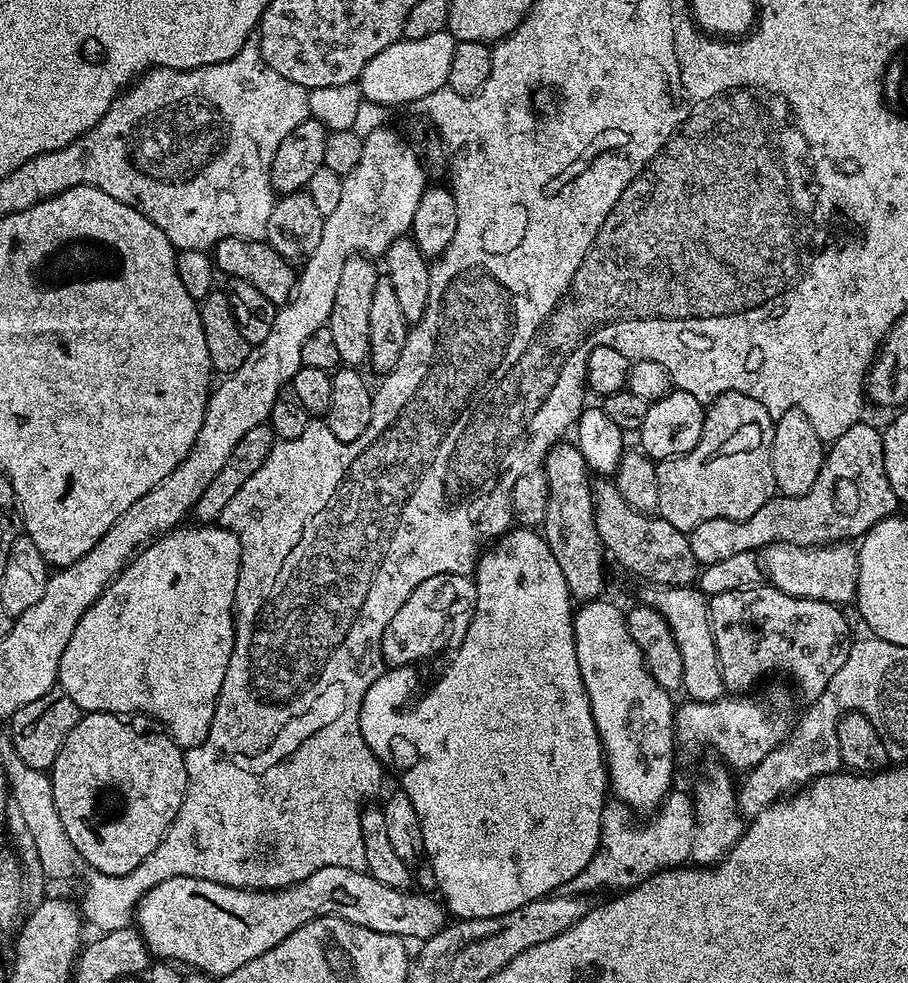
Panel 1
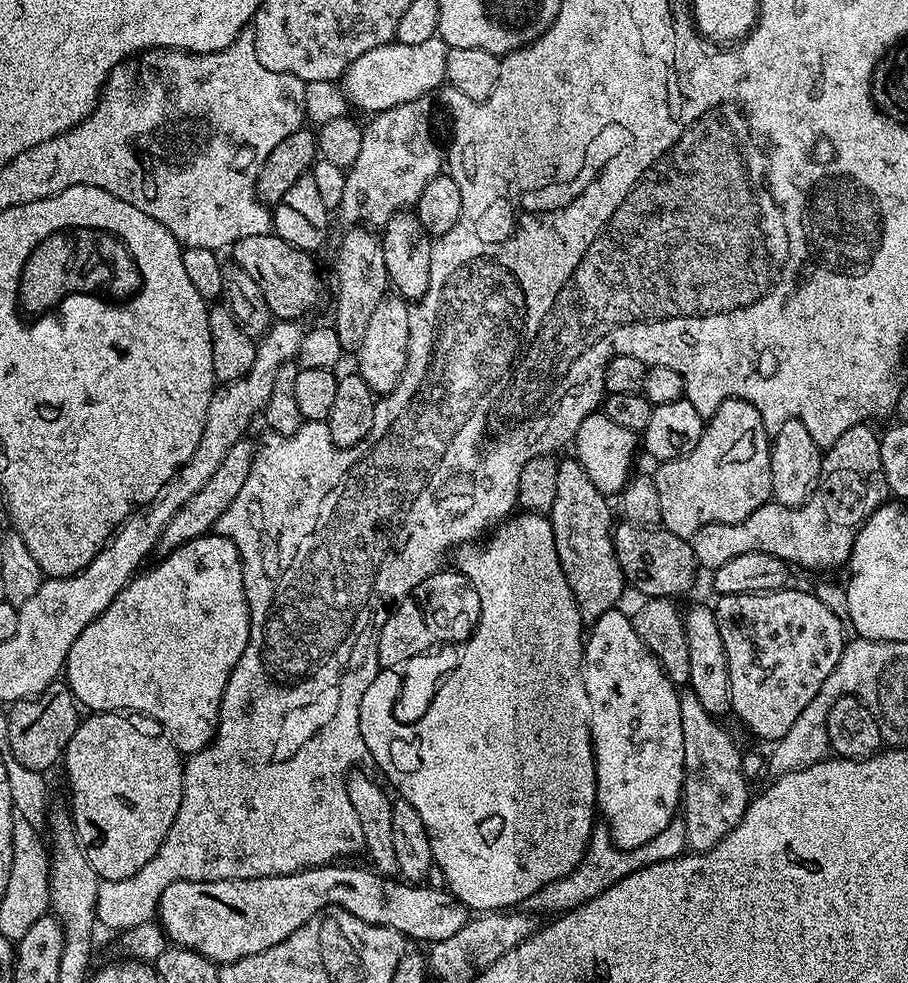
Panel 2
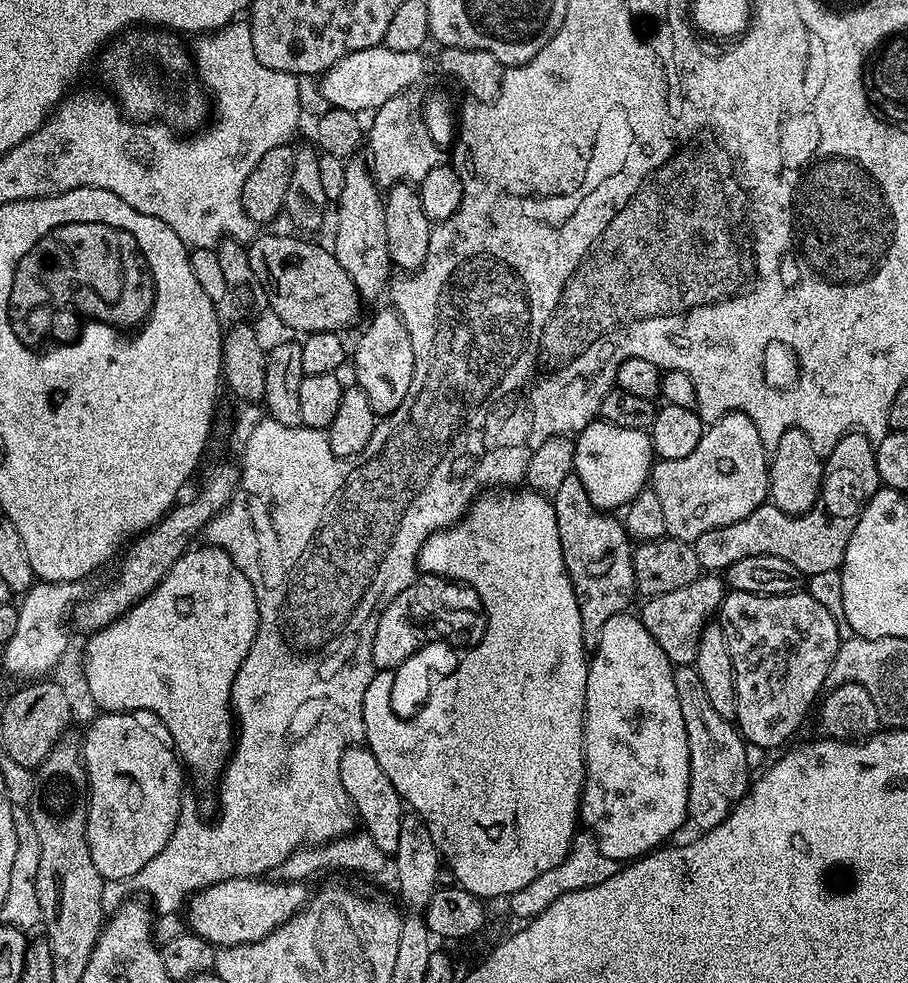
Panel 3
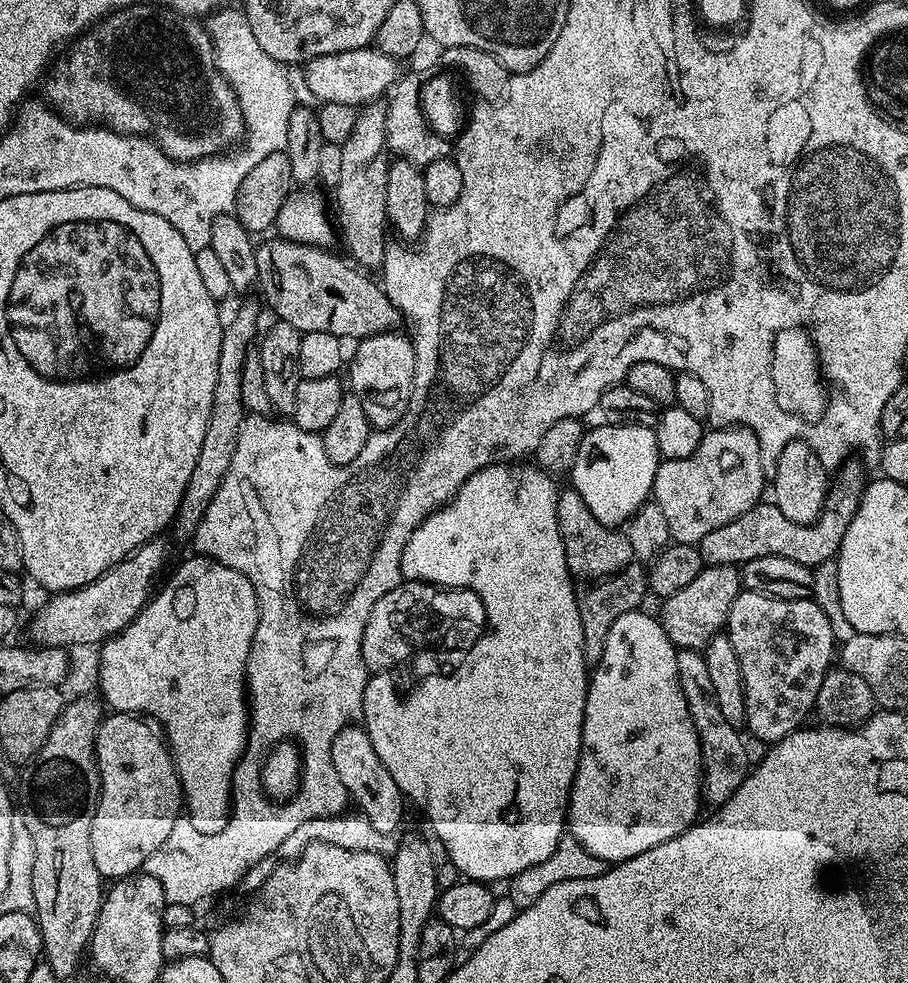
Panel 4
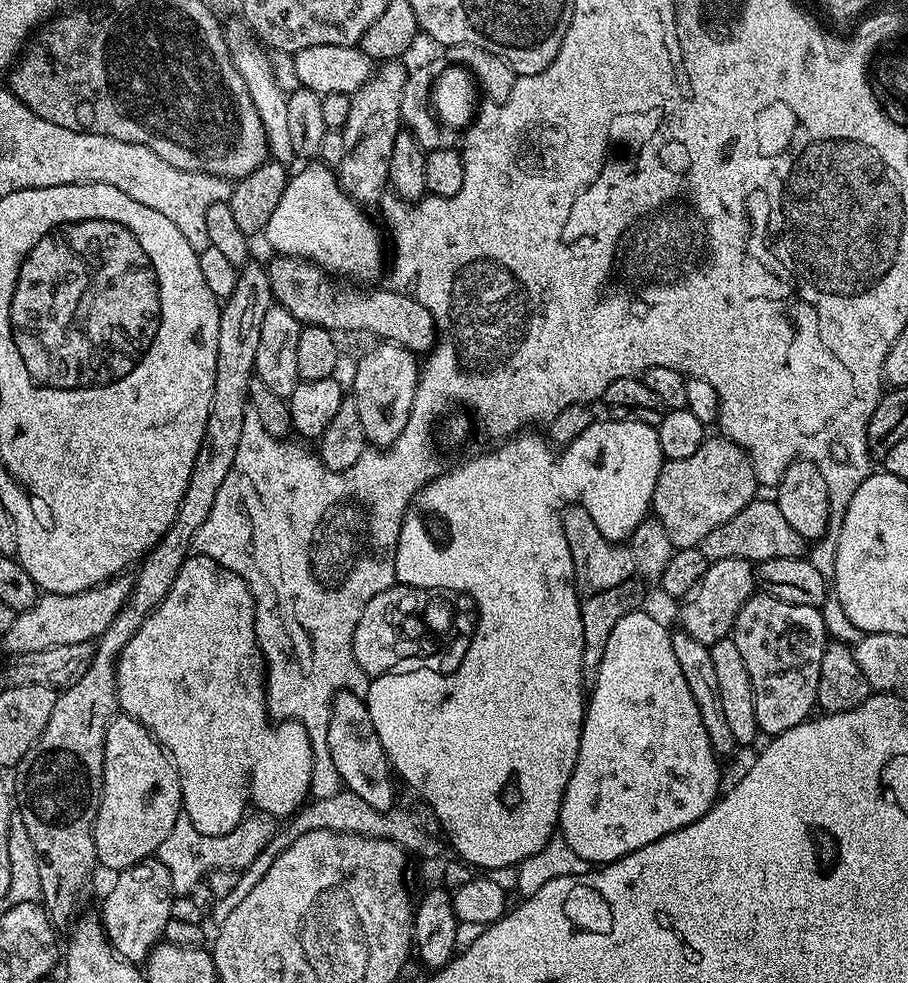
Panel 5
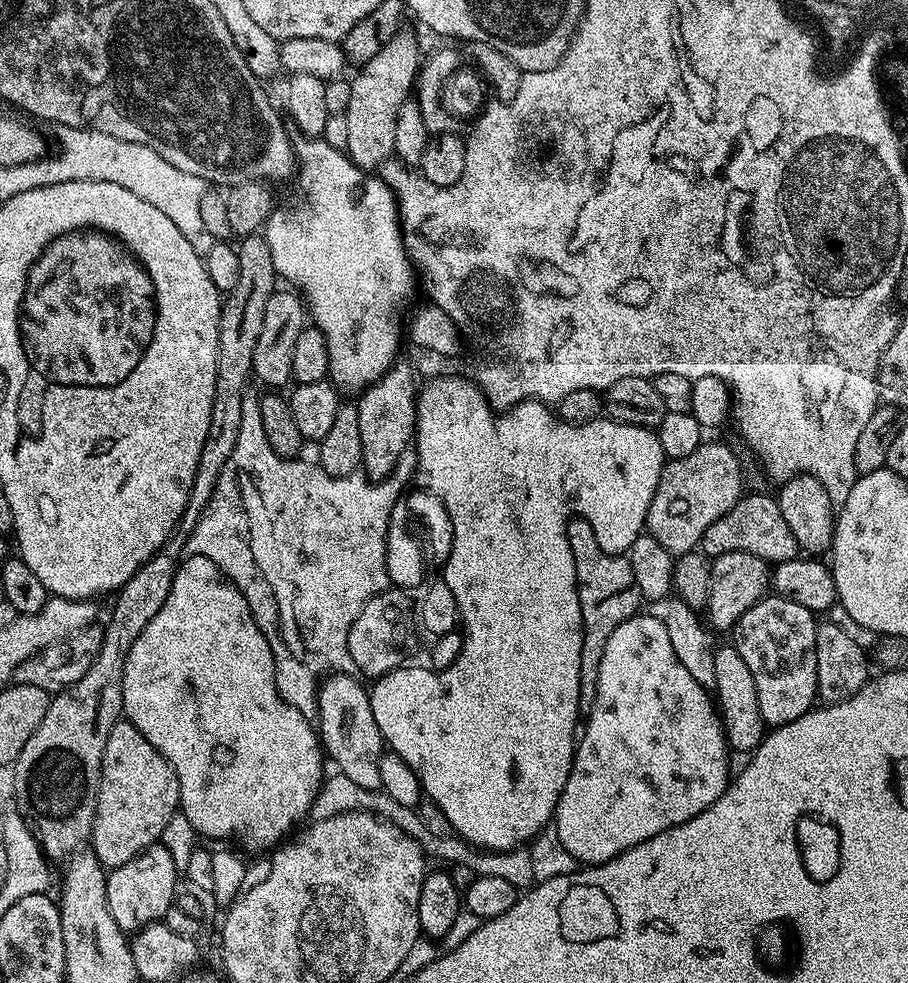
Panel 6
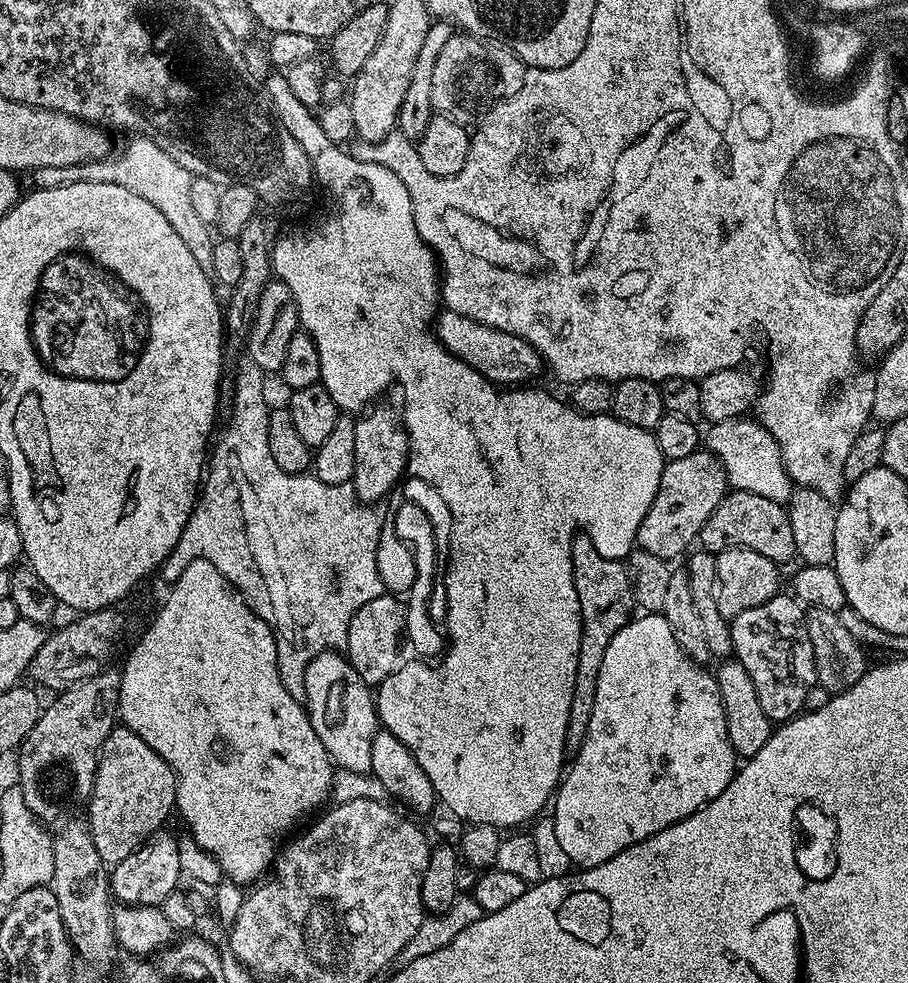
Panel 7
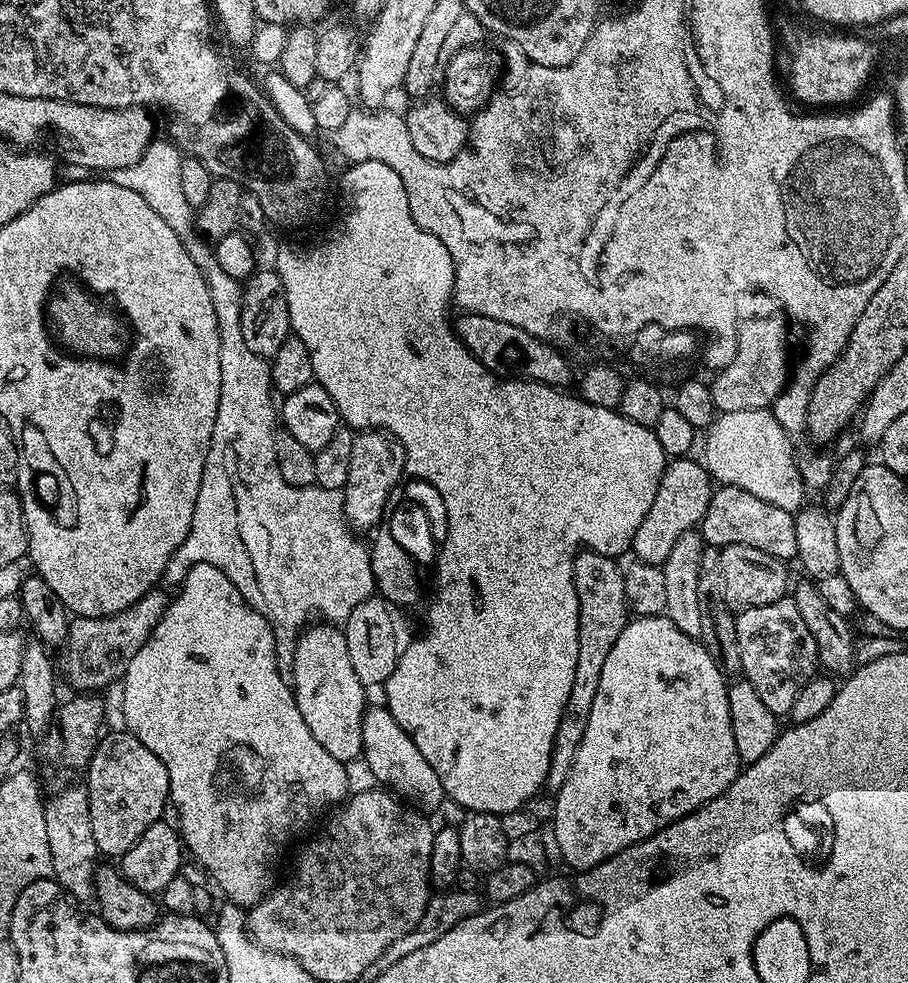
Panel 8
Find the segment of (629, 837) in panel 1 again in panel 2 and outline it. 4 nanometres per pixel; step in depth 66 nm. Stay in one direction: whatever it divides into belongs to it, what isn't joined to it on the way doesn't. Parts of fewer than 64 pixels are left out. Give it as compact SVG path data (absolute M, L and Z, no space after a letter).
M680 818L672 820L669 826L666 826L666 830L662 830L661 834L652 838L650 842L630 849L618 848L609 834L607 824L597 823L592 829L582 862L570 874L547 883L529 898L524 899L521 907L523 911L536 916L542 916L542 914L552 911L552 913L567 911L589 901L590 898L597 897L602 891L608 890L610 886L614 886L616 882L628 877L630 873L637 872L638 869L653 865L654 862L668 861L683 855L687 846L685 824Z

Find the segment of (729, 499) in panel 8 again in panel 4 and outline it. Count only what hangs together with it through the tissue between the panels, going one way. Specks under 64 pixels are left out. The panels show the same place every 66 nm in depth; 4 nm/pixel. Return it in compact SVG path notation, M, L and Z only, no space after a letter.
M761 502L756 504L746 514L734 518L734 522L726 522L726 526L718 526L718 530L710 530L706 538L699 542L700 556L705 565L709 564L731 564L733 566L742 566L754 558L766 558L767 556L777 556L778 558L790 558L790 562L802 562L802 566L816 570L819 564L824 564L833 559L838 552L838 524L829 518L821 519L815 524L799 524L790 522L782 510L776 508L775 503Z

